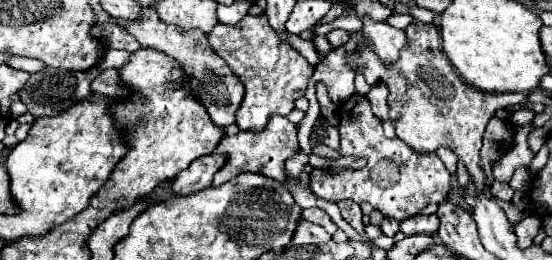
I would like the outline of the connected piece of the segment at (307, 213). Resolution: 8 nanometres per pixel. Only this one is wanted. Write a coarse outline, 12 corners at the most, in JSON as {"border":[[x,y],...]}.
{"border":[[321,208],[303,210],[303,218],[323,226],[329,234],[337,230],[331,216]]}

